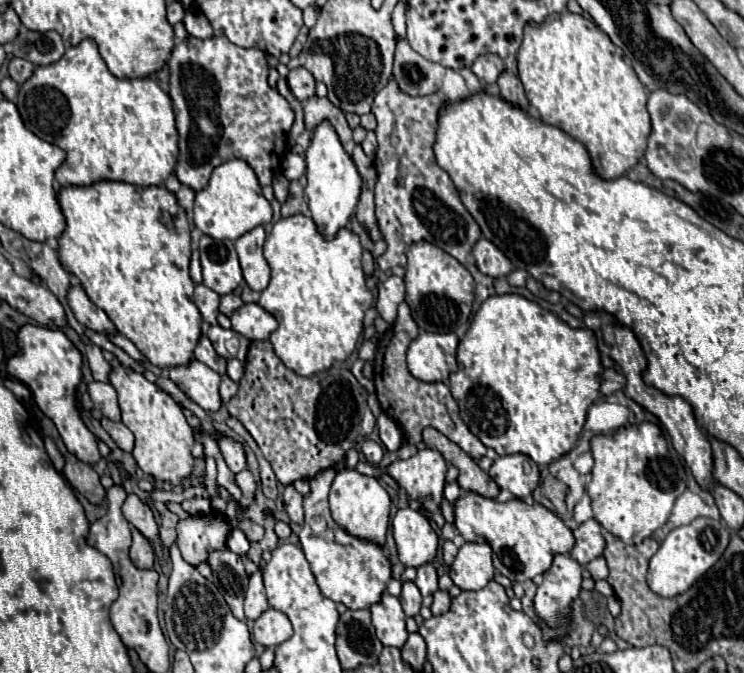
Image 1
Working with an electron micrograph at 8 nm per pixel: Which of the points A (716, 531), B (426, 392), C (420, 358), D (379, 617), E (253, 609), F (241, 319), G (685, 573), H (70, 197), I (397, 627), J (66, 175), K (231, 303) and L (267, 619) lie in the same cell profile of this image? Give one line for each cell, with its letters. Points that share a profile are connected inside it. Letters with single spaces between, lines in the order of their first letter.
A G
B
C
D I
E
F
H
J
K
L

